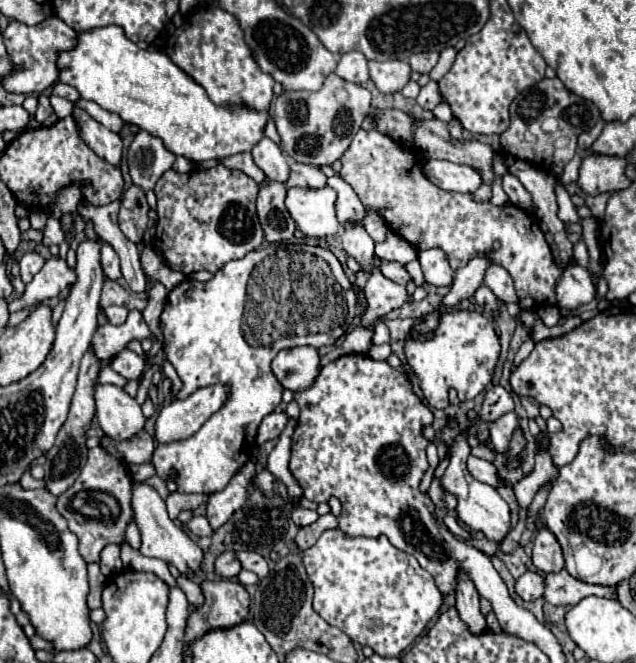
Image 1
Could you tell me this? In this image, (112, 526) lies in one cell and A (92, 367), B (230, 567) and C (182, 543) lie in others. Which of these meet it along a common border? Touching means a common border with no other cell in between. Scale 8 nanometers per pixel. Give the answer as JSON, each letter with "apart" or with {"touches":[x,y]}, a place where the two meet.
{"A":{"touches":[77,475]},"B":"apart","C":{"touches":[130,500]}}

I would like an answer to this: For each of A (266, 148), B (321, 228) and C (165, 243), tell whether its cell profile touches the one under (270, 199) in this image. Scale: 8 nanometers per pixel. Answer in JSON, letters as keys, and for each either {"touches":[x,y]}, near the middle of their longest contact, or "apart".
{"A":{"touches":[275,180]},"B":{"touches":[288,210]},"C":{"touches":[257,214]}}

